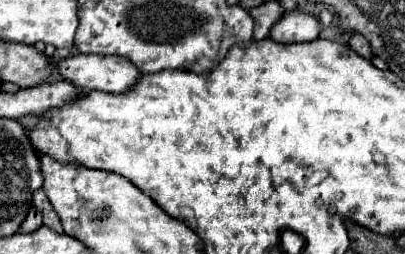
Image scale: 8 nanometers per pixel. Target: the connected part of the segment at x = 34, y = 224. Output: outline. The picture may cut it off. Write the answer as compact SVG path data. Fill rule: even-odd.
M31 209L29 215L27 215L27 219L25 219L25 223L21 225L21 233L31 233L31 231L35 231L39 227L41 227L41 213Z

